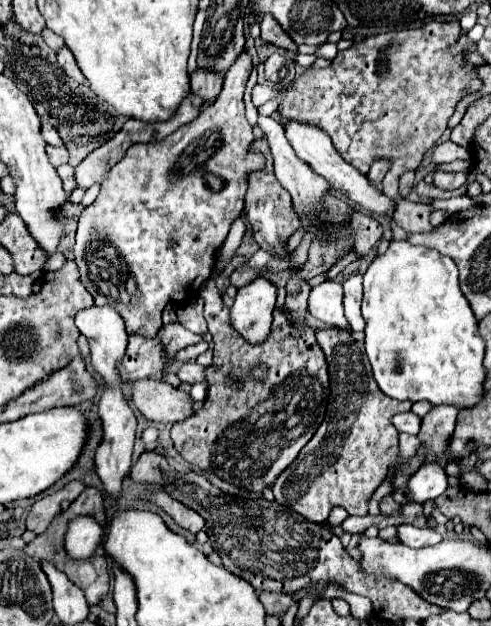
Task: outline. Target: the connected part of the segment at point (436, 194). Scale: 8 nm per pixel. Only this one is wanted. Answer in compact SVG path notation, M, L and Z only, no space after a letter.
M419 182L417 184L417 192L425 200L433 200L433 198L453 198L453 196L463 196L467 192L467 186L461 186L459 190L441 190L441 188L429 186L425 182Z

